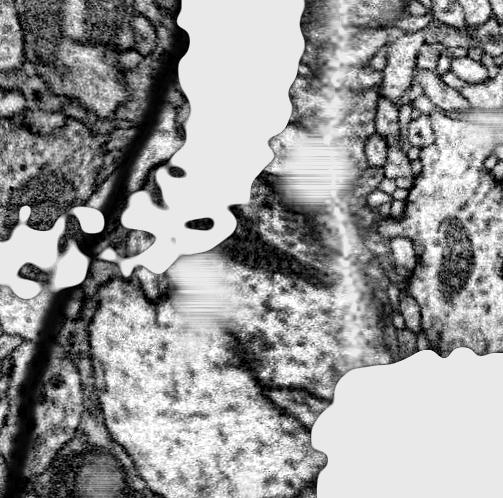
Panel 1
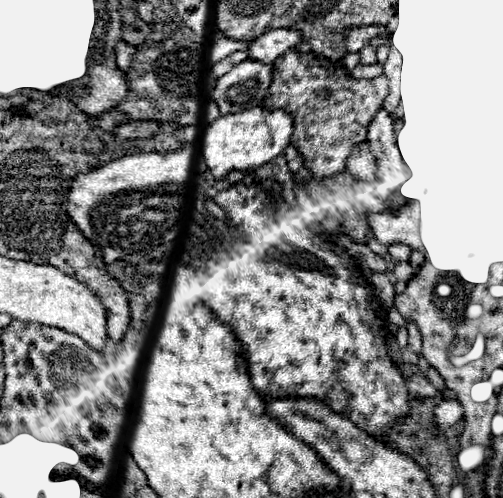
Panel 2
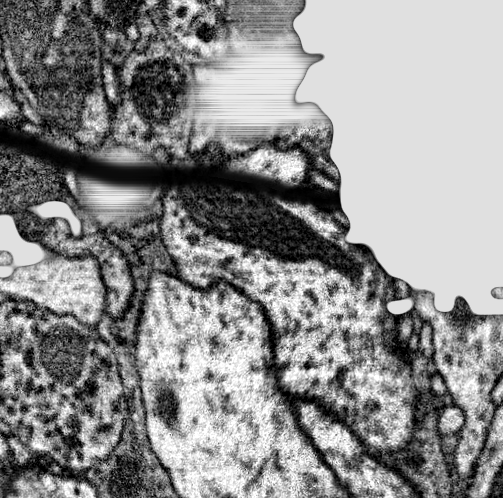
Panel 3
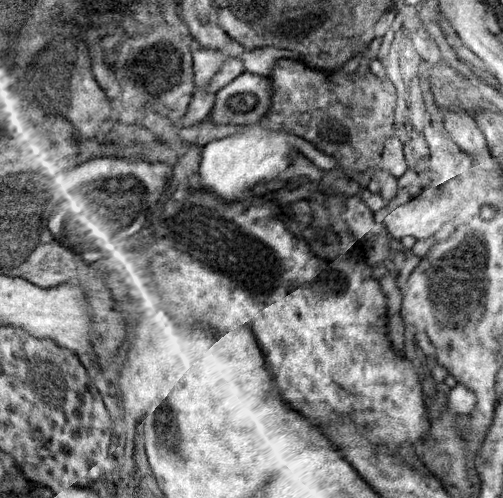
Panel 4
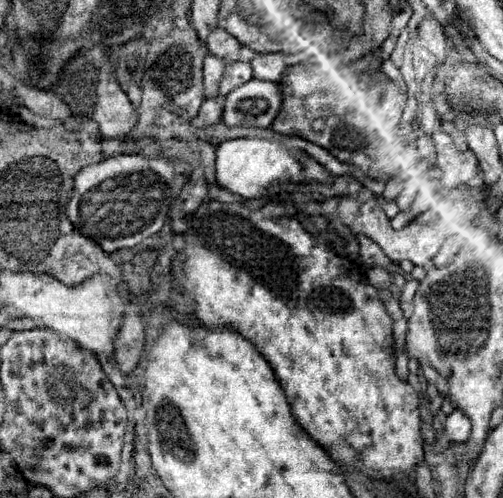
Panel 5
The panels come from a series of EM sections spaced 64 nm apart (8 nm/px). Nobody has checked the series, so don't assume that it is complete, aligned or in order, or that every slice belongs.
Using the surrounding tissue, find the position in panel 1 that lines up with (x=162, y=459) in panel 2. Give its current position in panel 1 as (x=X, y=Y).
(x=164, y=462)

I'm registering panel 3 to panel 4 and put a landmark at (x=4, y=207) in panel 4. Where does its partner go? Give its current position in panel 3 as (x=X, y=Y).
(x=18, y=158)

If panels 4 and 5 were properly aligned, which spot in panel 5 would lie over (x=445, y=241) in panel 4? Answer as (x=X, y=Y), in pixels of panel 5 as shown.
(x=444, y=266)

